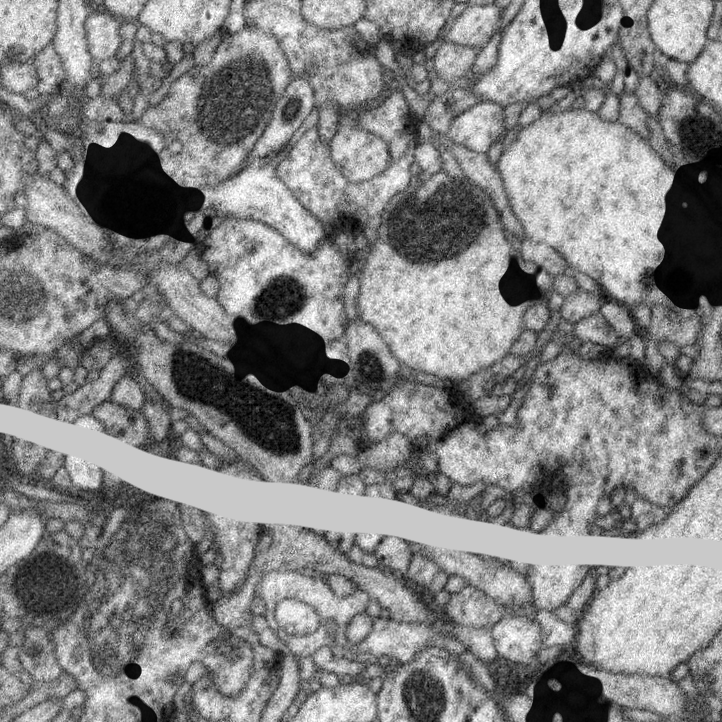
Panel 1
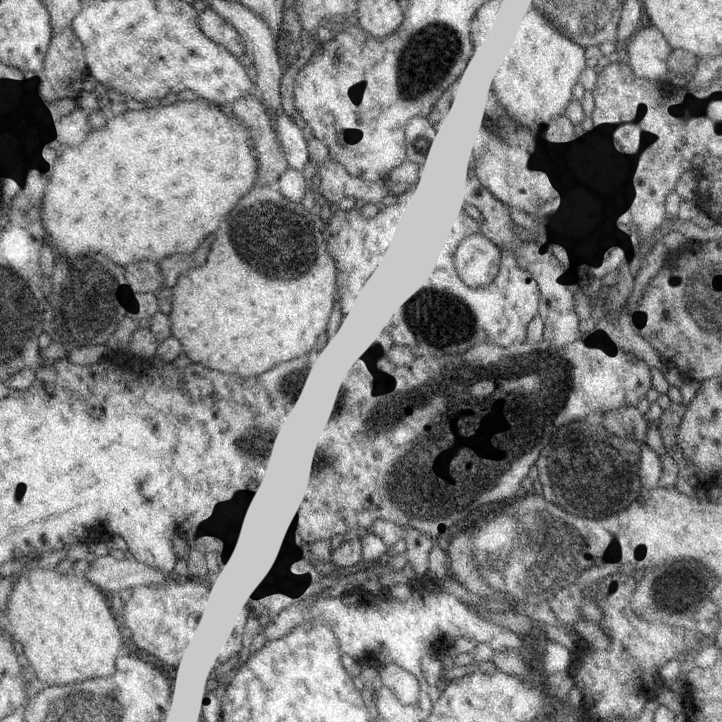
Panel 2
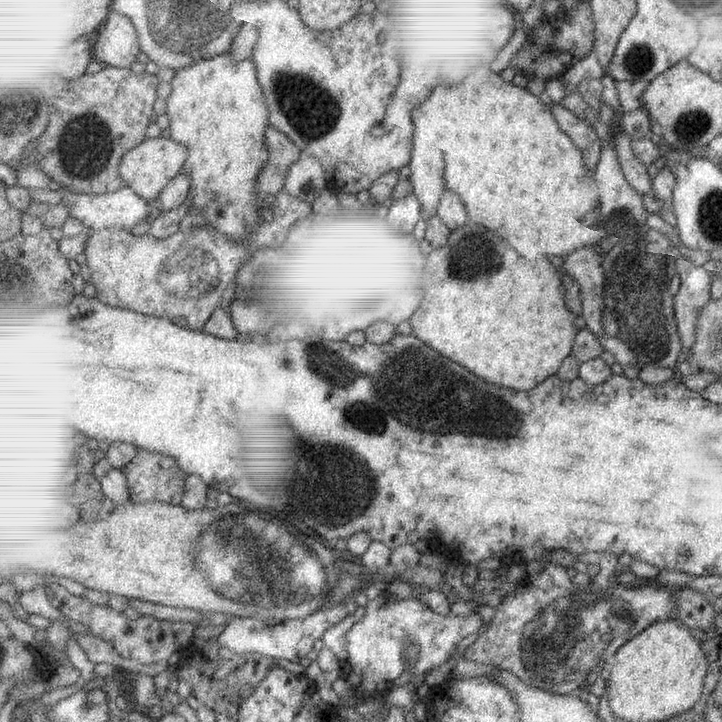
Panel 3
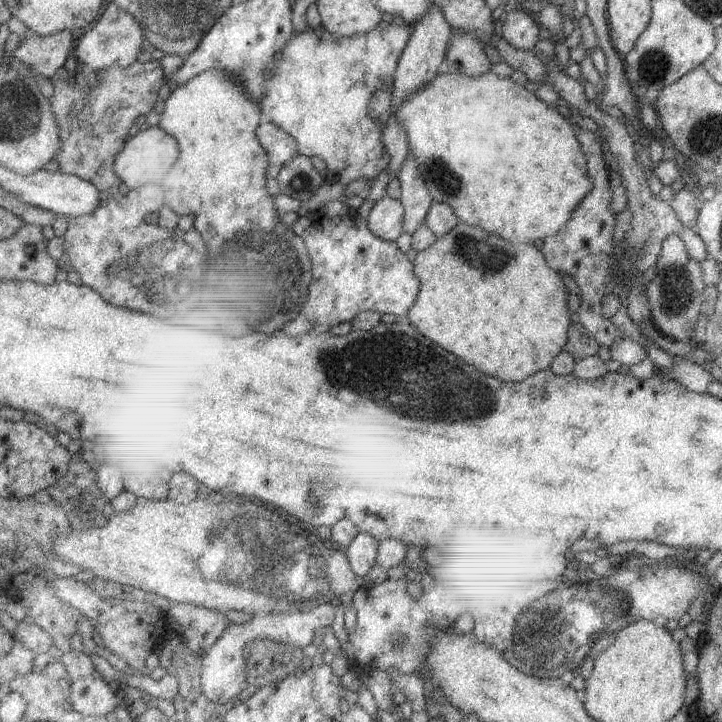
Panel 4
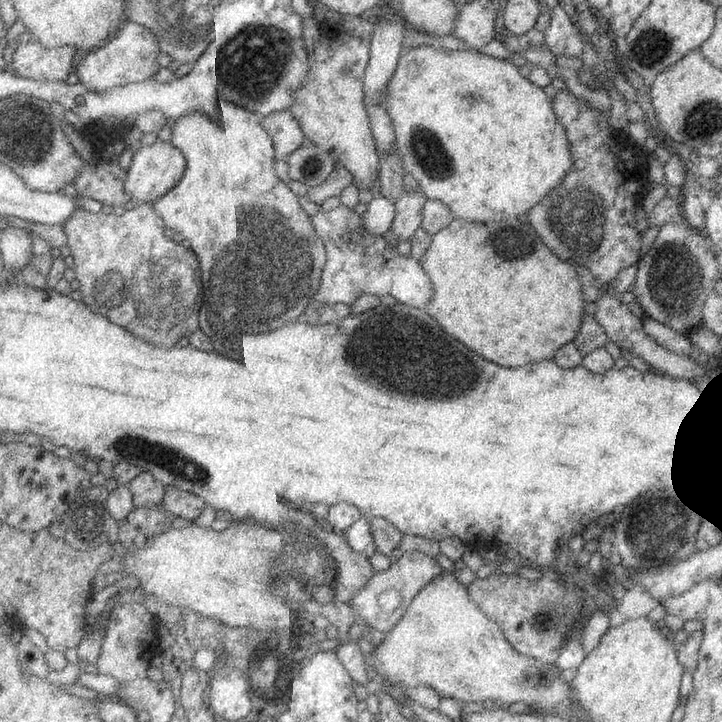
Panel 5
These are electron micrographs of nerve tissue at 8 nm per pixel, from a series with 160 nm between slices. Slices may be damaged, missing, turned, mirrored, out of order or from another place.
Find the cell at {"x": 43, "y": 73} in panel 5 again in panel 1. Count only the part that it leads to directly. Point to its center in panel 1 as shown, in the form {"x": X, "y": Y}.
{"x": 104, "y": 31}

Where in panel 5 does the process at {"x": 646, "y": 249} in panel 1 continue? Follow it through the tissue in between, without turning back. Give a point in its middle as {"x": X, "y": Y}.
{"x": 474, "y": 134}

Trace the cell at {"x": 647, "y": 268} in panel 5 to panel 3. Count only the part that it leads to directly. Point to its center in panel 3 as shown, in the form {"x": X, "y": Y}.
{"x": 696, "y": 277}

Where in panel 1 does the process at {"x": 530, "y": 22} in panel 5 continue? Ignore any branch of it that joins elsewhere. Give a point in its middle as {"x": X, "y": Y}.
{"x": 477, "y": 23}

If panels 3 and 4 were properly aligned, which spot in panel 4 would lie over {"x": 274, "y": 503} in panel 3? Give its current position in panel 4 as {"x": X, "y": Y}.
{"x": 259, "y": 495}

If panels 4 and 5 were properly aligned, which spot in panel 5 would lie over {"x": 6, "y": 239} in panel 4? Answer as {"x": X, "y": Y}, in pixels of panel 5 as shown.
{"x": 7, "y": 254}

